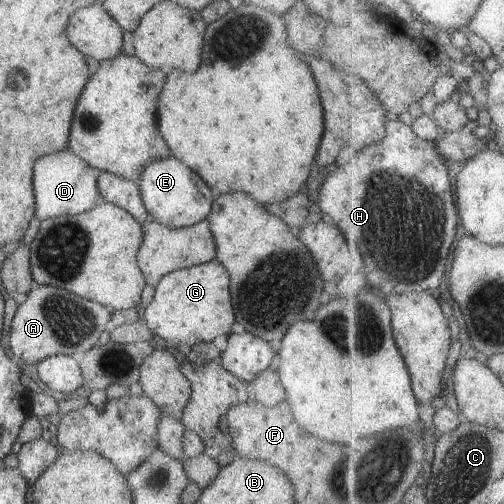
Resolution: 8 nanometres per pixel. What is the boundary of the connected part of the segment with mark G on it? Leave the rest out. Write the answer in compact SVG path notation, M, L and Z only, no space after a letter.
M217 259L203 264L193 265L187 268L177 269L165 274L154 286L151 302L140 308L140 319L148 326L152 334L157 334L173 347L185 342L189 346L195 343L211 343L215 336L228 336L229 328L236 320L230 299L230 278L227 269Z

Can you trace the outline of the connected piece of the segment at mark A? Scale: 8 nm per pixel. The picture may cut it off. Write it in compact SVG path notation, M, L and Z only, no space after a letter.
M33 285L25 301L16 306L7 344L13 359L30 369L51 355L80 356L96 344L99 334L110 328L110 313L101 304L49 285Z

